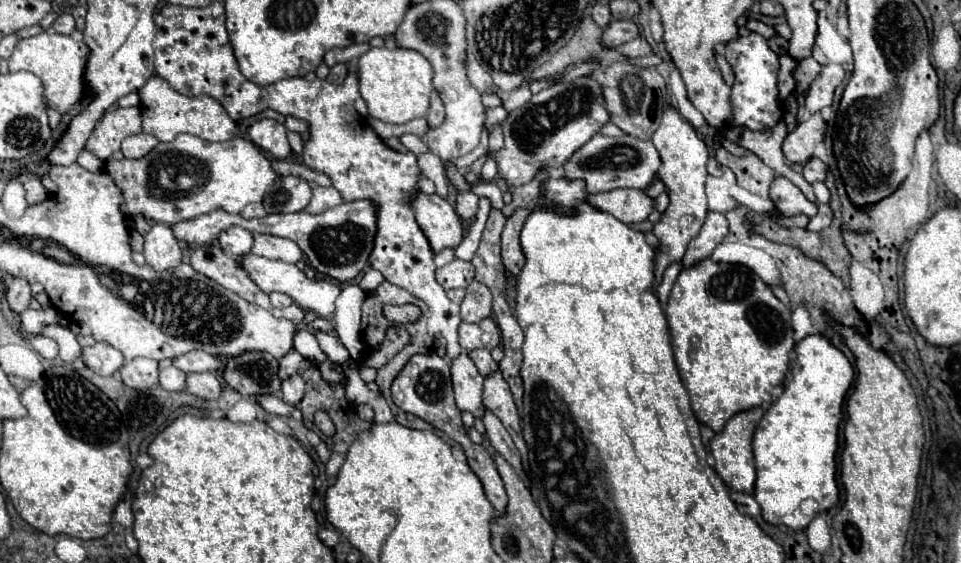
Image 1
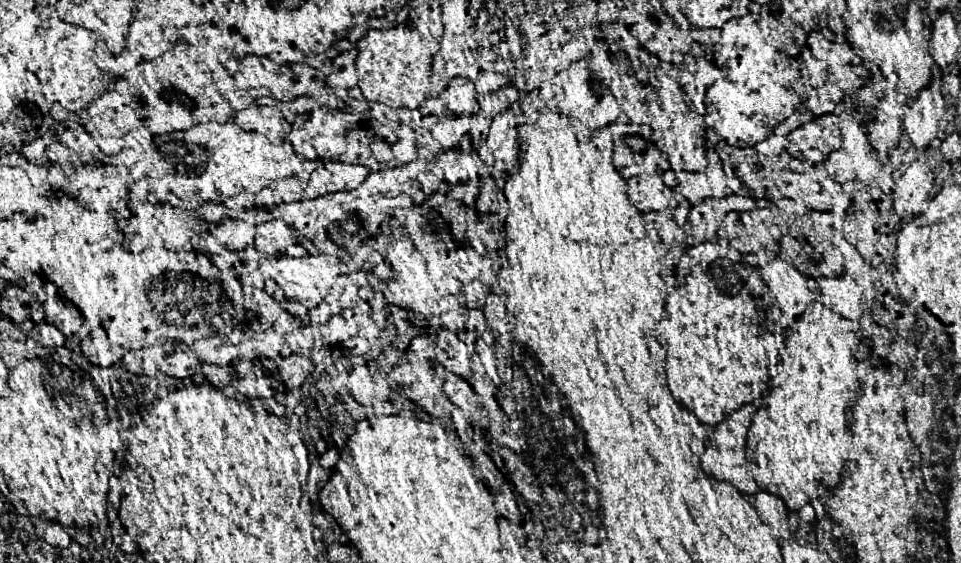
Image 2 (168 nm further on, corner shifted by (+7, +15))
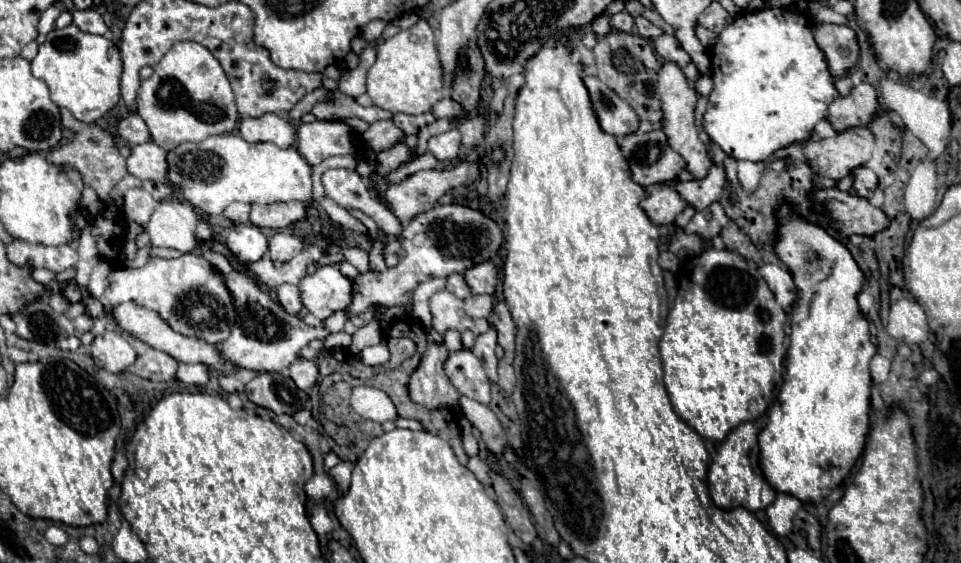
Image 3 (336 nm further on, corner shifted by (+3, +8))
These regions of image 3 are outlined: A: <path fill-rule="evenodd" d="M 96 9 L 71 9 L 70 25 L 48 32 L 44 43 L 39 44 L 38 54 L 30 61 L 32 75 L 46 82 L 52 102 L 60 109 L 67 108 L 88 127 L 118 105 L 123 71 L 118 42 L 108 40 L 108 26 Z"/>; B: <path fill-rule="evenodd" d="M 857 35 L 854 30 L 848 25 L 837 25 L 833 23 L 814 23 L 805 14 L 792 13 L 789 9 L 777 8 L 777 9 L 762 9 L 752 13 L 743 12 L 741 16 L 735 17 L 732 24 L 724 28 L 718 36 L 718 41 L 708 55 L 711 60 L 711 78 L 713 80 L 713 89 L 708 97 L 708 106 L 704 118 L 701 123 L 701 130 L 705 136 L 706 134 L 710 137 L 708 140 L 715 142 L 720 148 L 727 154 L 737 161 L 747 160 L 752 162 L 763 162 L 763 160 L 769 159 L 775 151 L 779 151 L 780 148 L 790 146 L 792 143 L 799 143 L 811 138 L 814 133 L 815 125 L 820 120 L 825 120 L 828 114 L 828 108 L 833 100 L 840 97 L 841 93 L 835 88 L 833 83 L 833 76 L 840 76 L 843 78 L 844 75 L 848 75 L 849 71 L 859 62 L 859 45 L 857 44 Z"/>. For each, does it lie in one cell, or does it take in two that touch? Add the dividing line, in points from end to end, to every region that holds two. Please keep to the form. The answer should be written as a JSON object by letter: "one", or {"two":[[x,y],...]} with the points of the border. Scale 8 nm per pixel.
{"A":{"two":[[70,23],[75,24],[88,33],[104,34],[107,36]]},"B":{"two":[[813,24],[811,26],[812,37],[817,47],[823,53],[828,71],[833,75]]}}

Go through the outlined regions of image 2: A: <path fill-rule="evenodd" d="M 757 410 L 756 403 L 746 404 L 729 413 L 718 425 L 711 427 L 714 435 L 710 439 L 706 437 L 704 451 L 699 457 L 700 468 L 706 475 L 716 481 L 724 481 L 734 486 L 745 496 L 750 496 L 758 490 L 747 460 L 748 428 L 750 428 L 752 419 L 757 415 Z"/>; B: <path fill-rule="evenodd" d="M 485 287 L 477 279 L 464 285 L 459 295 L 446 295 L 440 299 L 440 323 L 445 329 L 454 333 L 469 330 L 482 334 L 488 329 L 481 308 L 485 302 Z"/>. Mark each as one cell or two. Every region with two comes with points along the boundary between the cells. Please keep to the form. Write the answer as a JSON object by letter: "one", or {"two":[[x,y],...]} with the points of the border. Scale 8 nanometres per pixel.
{"A":"one","B":{"two":[[457,296],[456,298],[462,304],[480,308]]}}

